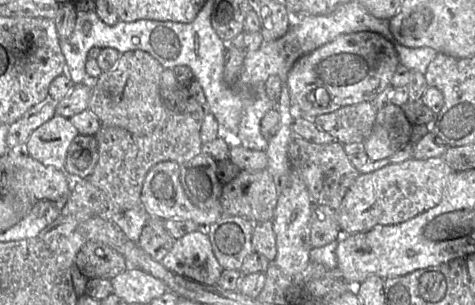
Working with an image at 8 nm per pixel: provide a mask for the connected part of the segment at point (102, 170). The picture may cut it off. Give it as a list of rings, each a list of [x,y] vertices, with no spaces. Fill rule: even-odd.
[[[164,69],[161,74],[160,96],[163,115],[150,135],[137,136],[123,128],[110,126],[102,126],[94,135],[99,146],[99,161],[93,173],[83,179],[87,179],[107,196],[110,220],[116,212],[139,207],[144,179],[156,164],[174,161],[181,165],[202,153],[201,127],[206,107],[198,104],[189,88],[177,82],[170,69]]]

